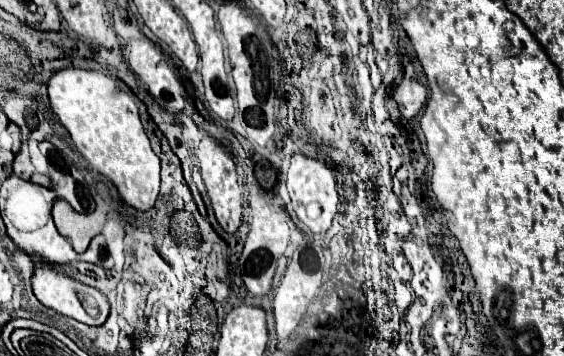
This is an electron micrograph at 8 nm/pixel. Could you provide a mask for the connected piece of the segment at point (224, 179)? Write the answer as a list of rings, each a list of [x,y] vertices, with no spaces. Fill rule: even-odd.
[[[205,136],[199,142],[195,156],[197,156],[197,162],[199,162],[199,170],[201,170],[207,194],[211,198],[211,206],[213,206],[215,218],[217,218],[217,222],[221,224],[221,228],[225,232],[233,234],[241,226],[241,222],[243,222],[243,218],[241,218],[243,216],[243,192],[241,192],[241,186],[237,182],[235,164],[233,164],[231,156],[215,142],[213,136]]]

